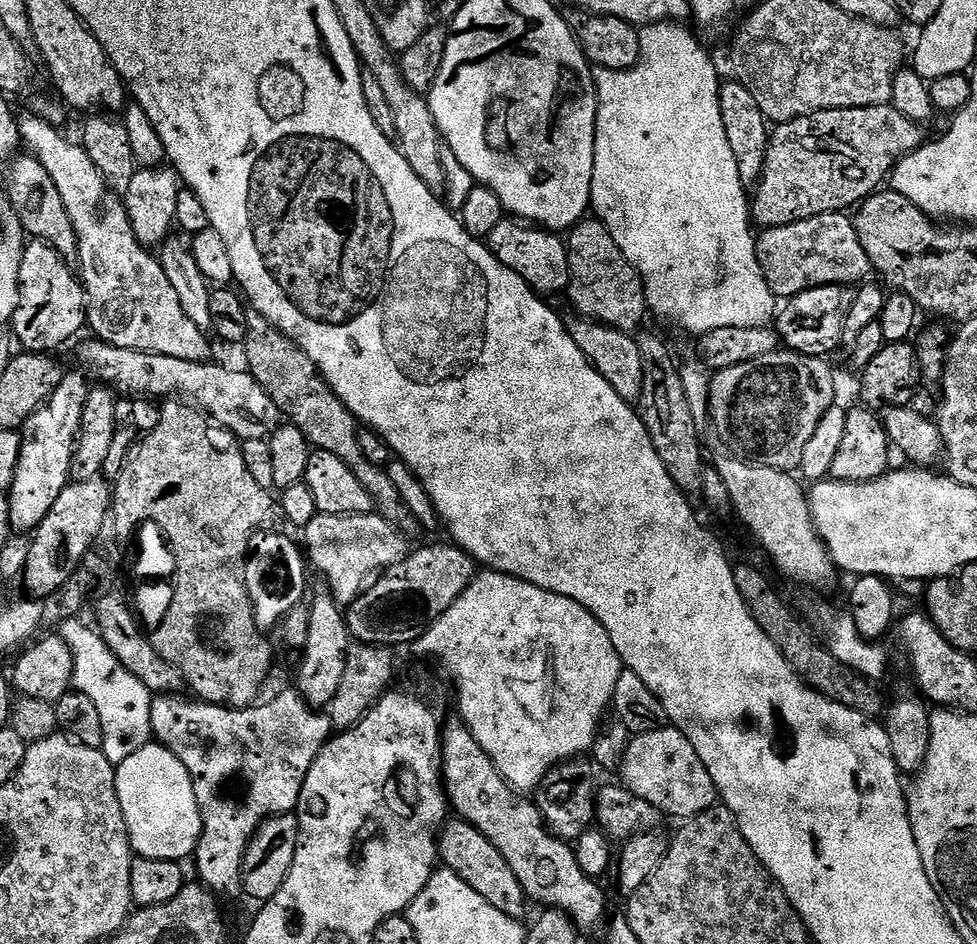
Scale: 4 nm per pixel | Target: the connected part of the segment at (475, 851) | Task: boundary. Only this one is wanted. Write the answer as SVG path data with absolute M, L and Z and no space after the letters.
M452 818L439 829L438 860L443 867L458 874L462 882L478 890L478 894L482 894L482 898L486 898L486 902L490 902L494 910L502 910L502 914L513 918L523 917L526 897L518 878L514 878L514 870L510 870L506 858L498 854L495 846L473 824L467 824L465 820L459 818Z

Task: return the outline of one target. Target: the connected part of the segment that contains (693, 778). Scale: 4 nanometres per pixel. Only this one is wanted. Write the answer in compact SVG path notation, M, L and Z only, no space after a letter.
M671 726L633 735L619 775L624 776L623 786L634 795L650 802L650 806L654 806L665 817L677 816L680 822L687 822L693 816L702 814L707 808L717 807L718 804L714 778L710 778L710 770L706 770L706 766L702 766L702 758L698 758L698 750L694 750L694 746L690 746L690 738L686 738L686 734L682 734L677 728Z

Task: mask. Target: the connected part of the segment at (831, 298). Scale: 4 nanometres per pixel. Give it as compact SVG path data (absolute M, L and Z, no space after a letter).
M824 285L810 288L789 299L779 309L774 320L774 329L780 337L781 345L787 351L803 356L831 357L831 352L836 347L841 347L844 339L844 327L850 314L852 297L853 293L845 285Z

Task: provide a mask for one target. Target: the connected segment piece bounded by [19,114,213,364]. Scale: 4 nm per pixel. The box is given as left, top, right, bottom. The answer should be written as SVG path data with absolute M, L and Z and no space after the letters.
M29 114L21 115L20 139L26 145L27 151L46 166L50 178L58 185L58 194L62 194L62 203L70 213L74 222L74 234L80 239L80 254L78 257L78 275L83 283L88 306L86 321L89 329L93 328L95 339L105 340L126 350L135 352L153 352L156 356L182 358L186 362L199 364L211 361L212 344L208 341L209 333L203 328L194 326L190 318L186 318L186 310L178 302L178 294L174 294L174 286L170 286L170 278L166 278L166 270L162 270L159 259L149 249L143 248L134 236L130 226L130 218L126 214L123 199L112 191L112 187L98 174L98 166L90 162L90 154L79 143L71 144L60 133L55 124L47 124L42 117Z

